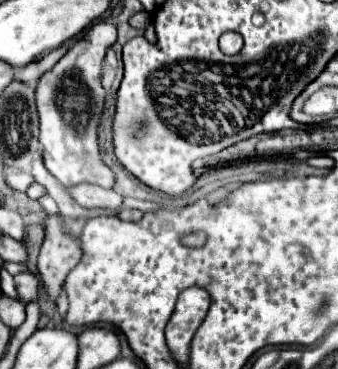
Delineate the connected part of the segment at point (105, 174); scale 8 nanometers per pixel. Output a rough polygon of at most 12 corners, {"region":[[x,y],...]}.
{"region":[[94,24],[38,82],[44,164],[114,186],[96,126],[114,24]]}

